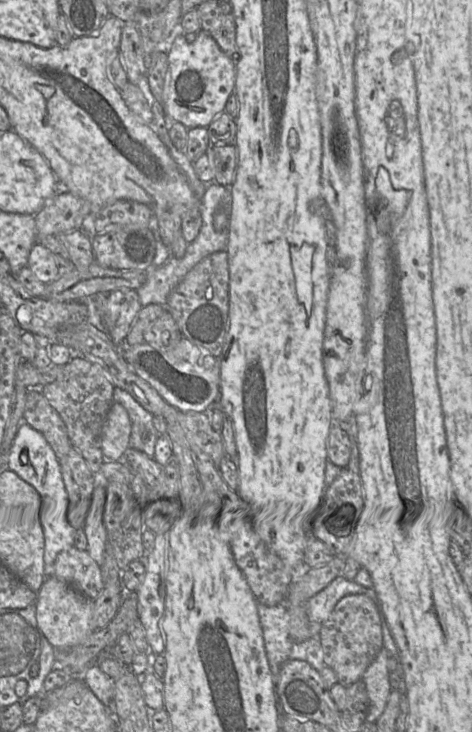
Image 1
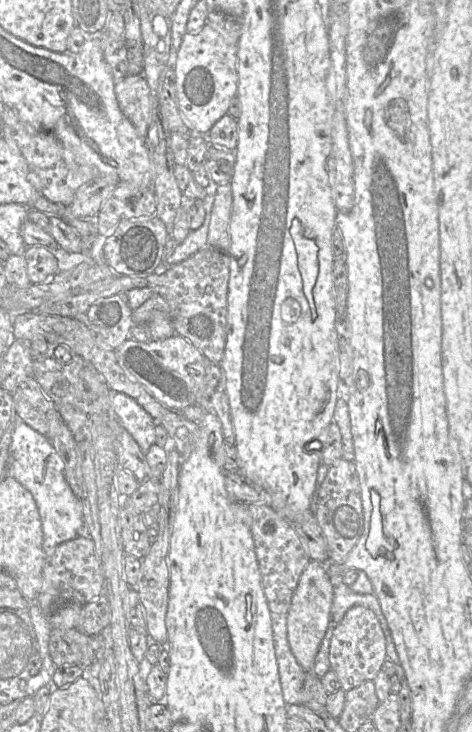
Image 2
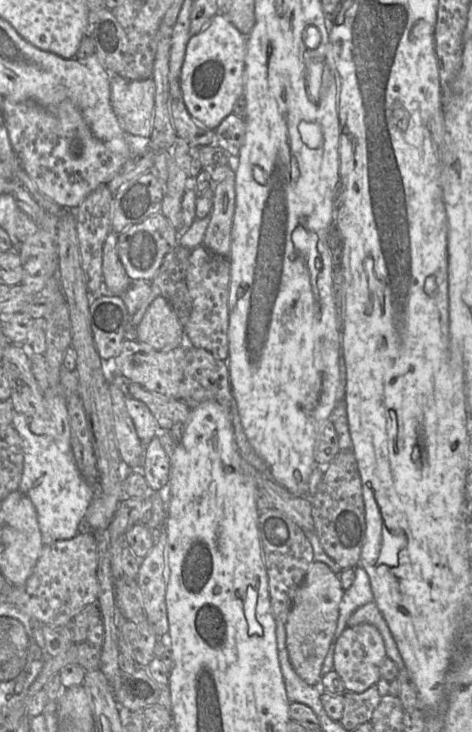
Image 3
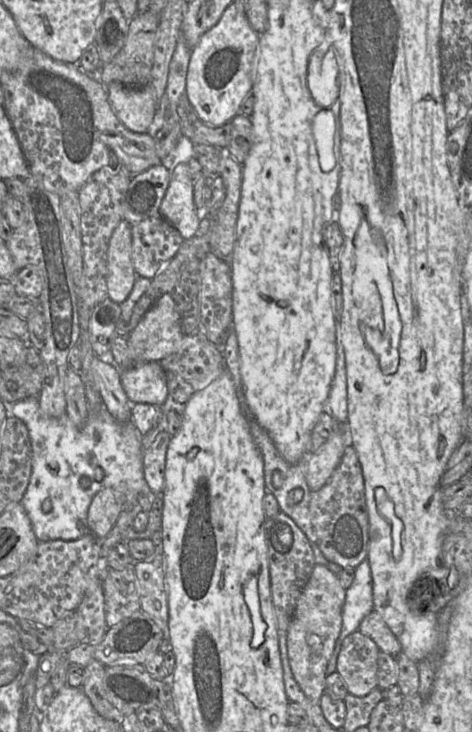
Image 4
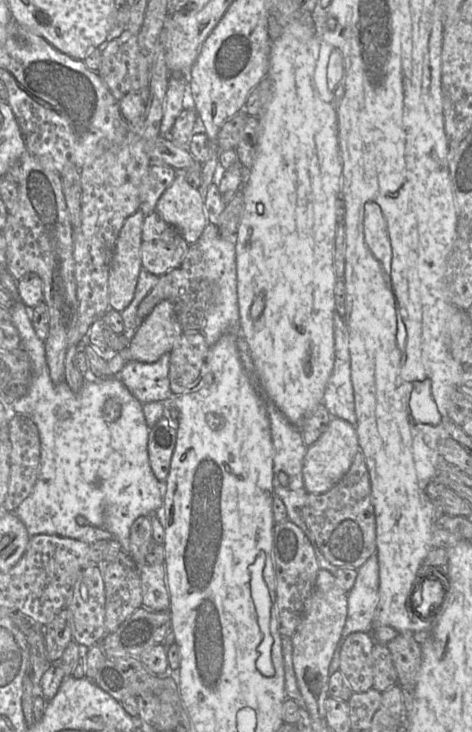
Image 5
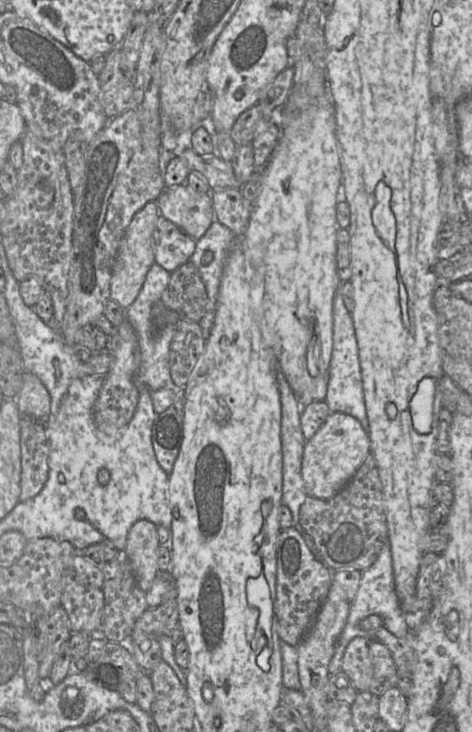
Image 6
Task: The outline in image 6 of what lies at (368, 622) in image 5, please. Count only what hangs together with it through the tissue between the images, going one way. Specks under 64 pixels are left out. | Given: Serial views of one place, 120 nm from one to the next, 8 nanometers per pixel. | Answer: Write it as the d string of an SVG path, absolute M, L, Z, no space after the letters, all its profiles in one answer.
M388 540L385 542L376 561L362 572L359 588L355 598L350 603L350 609L344 629L336 643L335 652L328 665L329 675L341 671L343 654L349 642L355 637L364 637L368 640L374 639L375 630L362 630L359 622L370 615L378 615L383 620L383 626L394 636L403 638L408 634L408 626L400 609L400 601L395 591L393 576L392 554Z

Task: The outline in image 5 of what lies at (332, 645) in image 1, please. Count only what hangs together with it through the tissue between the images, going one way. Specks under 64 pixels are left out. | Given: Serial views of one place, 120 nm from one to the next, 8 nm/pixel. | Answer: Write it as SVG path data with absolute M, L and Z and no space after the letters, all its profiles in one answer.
M353 632L342 645L338 670L354 693L364 693L373 688L374 643L371 634Z

